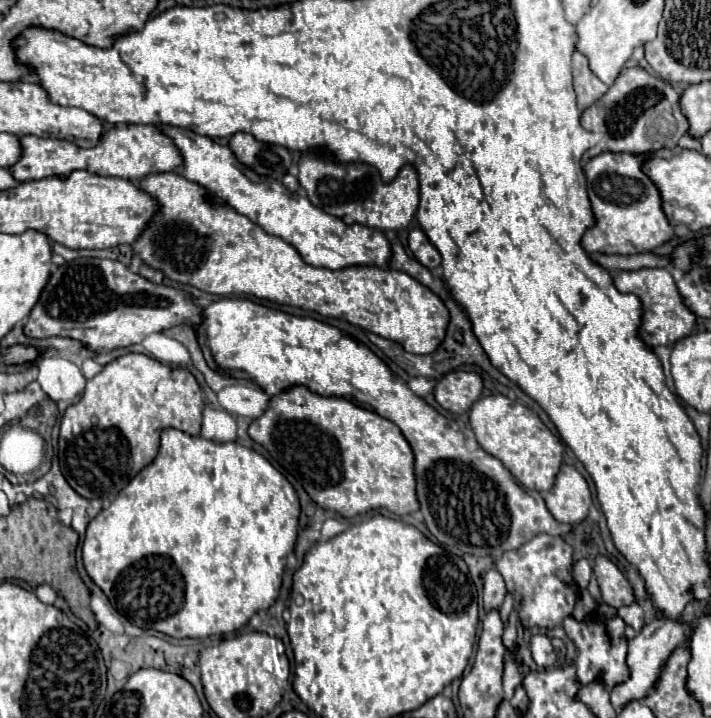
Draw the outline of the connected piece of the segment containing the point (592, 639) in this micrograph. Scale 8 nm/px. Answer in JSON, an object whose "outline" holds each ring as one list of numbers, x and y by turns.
{"outline":[[566,616,562,622,562,628,576,646,574,666,576,666,576,680,580,684,600,682,606,690,612,690,614,686,630,678,630,668,626,664,626,654,628,654,628,640,624,636,626,624,620,616,614,616,614,618,598,616,582,622,574,620,572,616]]}

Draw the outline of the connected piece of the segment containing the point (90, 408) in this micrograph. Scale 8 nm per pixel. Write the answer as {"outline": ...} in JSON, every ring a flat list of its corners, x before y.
{"outline":[[126,354,106,364,104,370,88,380,82,398,68,406,60,422,60,468,68,484,84,498,116,496,132,476,148,466,160,448,160,432,164,428,176,428,186,434,200,434,202,424,202,390,196,378,186,368,174,368,162,364,146,354]]}

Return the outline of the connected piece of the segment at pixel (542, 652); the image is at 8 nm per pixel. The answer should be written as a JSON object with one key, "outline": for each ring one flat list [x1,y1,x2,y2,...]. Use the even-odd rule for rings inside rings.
{"outline":[[536,634,530,638,530,652,532,652,534,662,538,666,544,666,544,668,554,666,558,660,558,652,546,634]]}

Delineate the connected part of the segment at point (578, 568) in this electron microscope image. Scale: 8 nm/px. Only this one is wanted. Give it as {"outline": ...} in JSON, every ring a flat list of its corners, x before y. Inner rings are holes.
{"outline":[[586,558,574,562,572,566,572,576,574,576,574,582,578,584,578,588,586,588,588,586,588,580,592,576,592,566,588,564]]}

